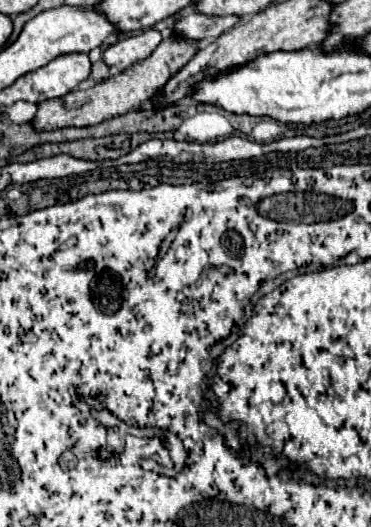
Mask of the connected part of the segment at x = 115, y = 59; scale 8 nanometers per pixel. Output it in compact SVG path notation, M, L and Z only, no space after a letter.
M146 29L138 35L122 37L116 45L110 45L104 51L104 63L112 69L112 75L122 73L134 63L144 61L160 45L162 35L156 29Z

